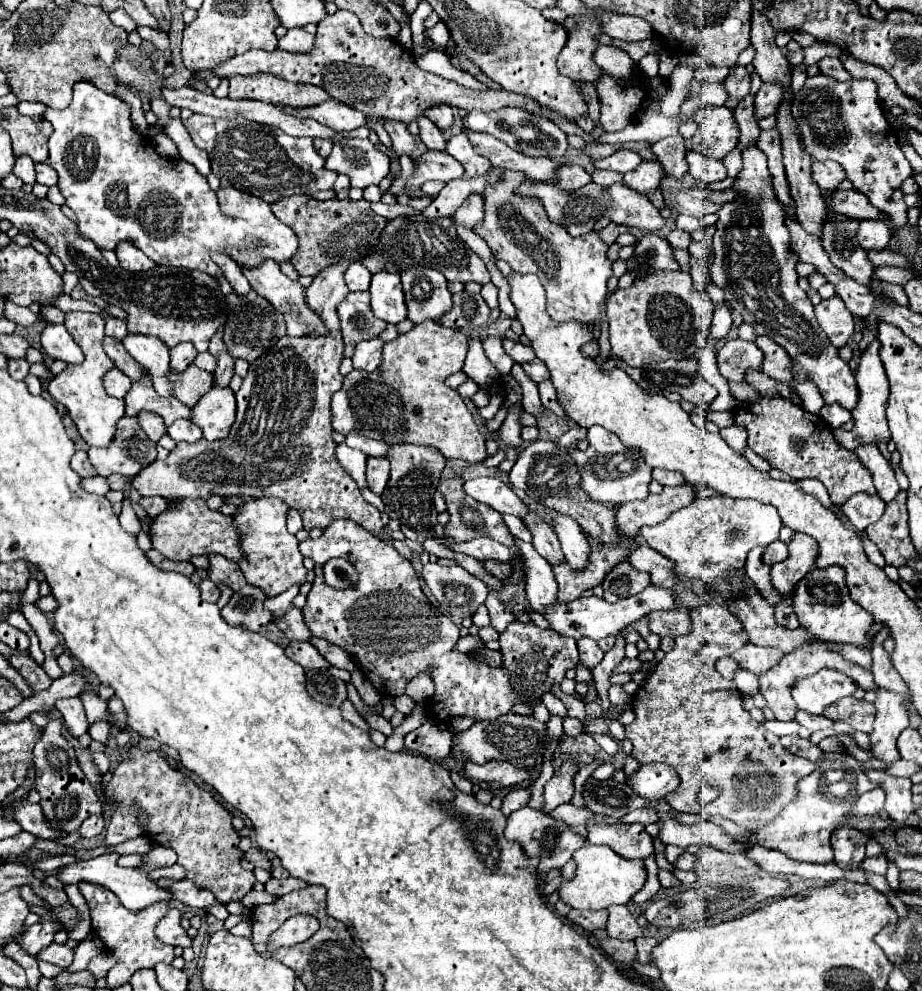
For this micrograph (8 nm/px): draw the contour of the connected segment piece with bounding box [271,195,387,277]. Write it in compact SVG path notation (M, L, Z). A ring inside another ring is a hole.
M293 195L279 199L271 205L275 217L289 225L299 237L299 249L291 259L293 267L301 275L315 277L319 269L331 265L339 257L363 257L363 245L375 245L383 225L387 219L375 215L369 207L369 201L351 201L351 199L331 199L331 201L317 201L307 195Z

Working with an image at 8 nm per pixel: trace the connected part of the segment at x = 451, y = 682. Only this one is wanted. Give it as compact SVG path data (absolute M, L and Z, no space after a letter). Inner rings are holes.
M337 519L319 539L307 537L301 541L299 549L315 561L315 581L301 609L305 625L315 637L347 651L381 695L397 697L415 675L431 667L435 695L431 697L429 711L437 721L449 721L453 717L493 721L507 715L513 705L531 701L513 689L507 669L489 667L455 649L459 627L429 603L409 559L401 557L391 545L385 545L355 521ZM333 557L349 559L359 569L357 587L337 591L325 585L321 571Z

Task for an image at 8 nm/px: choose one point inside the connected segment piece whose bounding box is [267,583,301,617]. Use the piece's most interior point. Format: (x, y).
(278, 604)

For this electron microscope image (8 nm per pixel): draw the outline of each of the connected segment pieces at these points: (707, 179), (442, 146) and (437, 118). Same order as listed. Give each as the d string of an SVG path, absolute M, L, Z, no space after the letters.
M693 149L687 151L687 163L689 163L689 173L701 181L701 183L717 183L727 177L723 161L711 161L703 157L701 153L695 153Z
M419 117L419 137L427 145L427 149L441 151L441 153L447 151L447 141L445 141L443 133L439 129L435 129L435 125L431 125L431 121L427 117Z
M431 109L431 113L427 113L427 117L441 129L441 131L447 131L451 125L453 125L453 109Z

